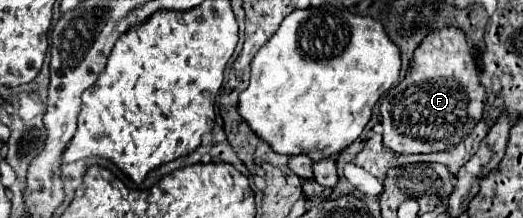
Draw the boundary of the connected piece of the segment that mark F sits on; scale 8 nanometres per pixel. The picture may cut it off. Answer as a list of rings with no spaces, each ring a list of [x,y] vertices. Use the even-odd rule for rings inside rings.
[[[435,29],[415,49],[405,79],[381,99],[383,143],[405,155],[451,149],[481,121],[485,101],[487,93],[463,29]]]

